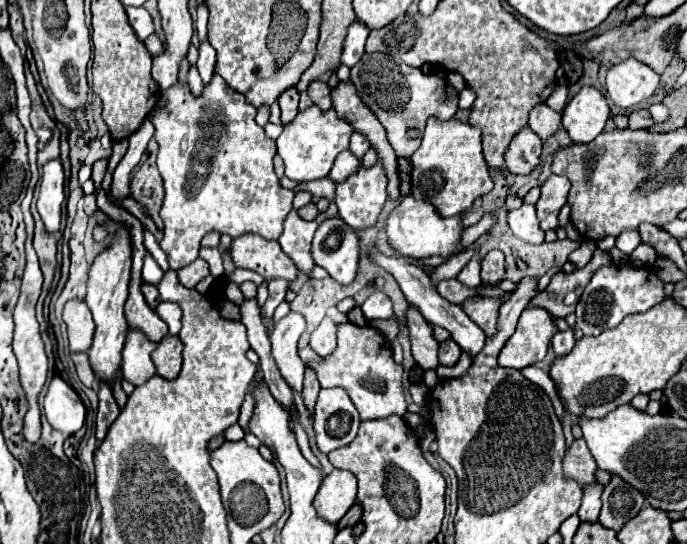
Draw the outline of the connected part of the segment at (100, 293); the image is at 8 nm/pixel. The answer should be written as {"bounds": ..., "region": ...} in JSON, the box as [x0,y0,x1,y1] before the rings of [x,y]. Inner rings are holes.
{"bounds":[86,223,132,383],"region":[[[120,223],[116,229],[112,243],[94,259],[88,275],[88,295],[86,295],[86,305],[92,311],[94,323],[96,323],[96,333],[94,333],[94,343],[88,351],[92,369],[98,379],[106,379],[112,383],[120,369],[120,349],[124,347],[128,325],[124,319],[124,303],[128,299],[128,283],[130,283],[130,269],[132,269],[132,235],[128,225]]]}

